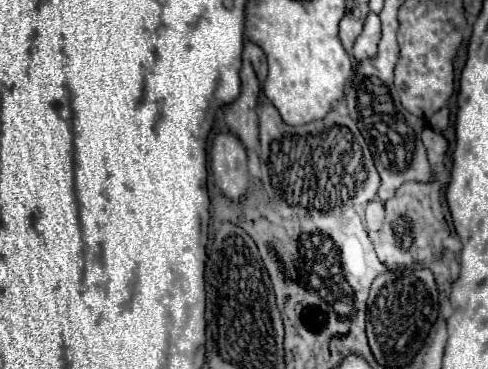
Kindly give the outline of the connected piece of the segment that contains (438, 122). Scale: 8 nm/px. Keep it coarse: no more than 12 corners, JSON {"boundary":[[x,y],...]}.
{"boundary":[[448,108],[430,118],[430,126],[440,132],[448,126]]}

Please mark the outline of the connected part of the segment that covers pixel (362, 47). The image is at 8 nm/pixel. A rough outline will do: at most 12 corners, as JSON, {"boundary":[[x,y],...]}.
{"boundary":[[374,12],[364,20],[352,46],[356,60],[372,58],[378,50],[380,20]]}

